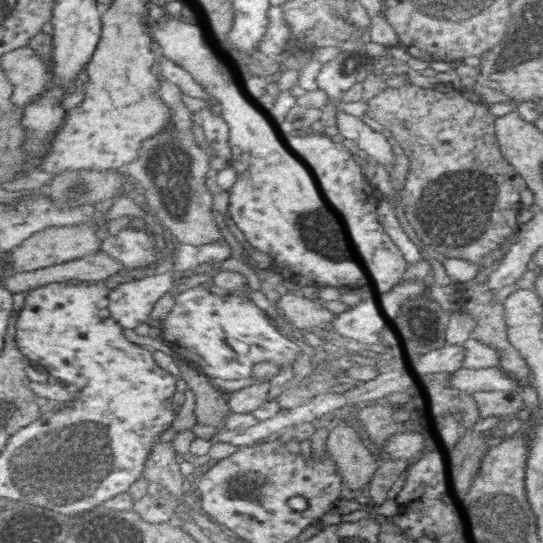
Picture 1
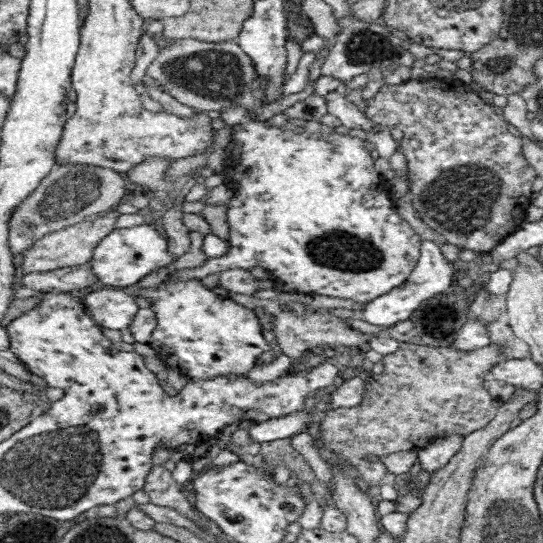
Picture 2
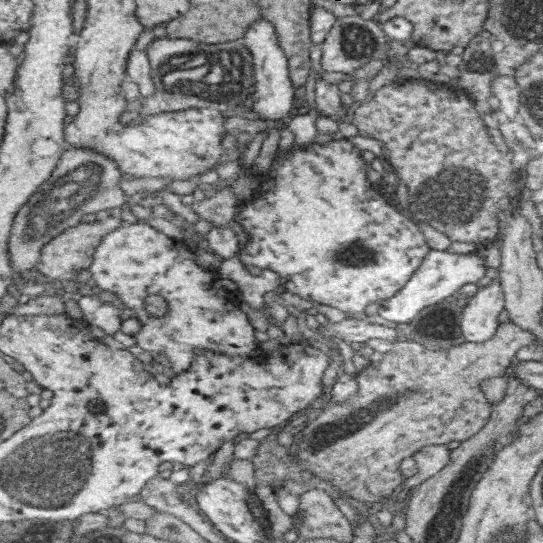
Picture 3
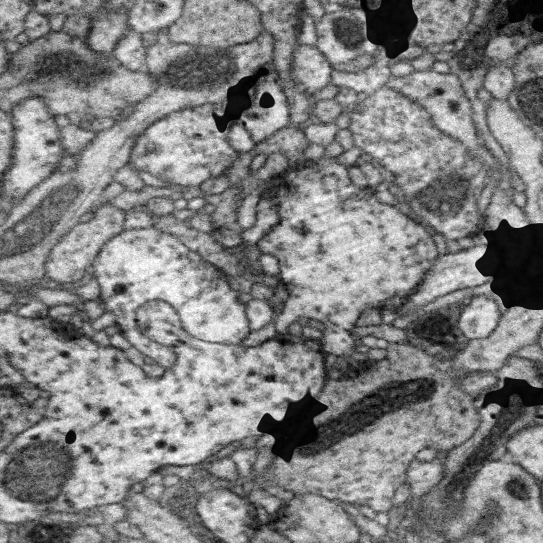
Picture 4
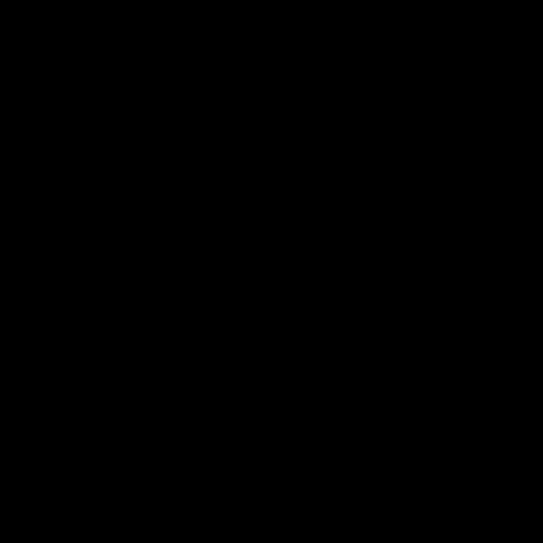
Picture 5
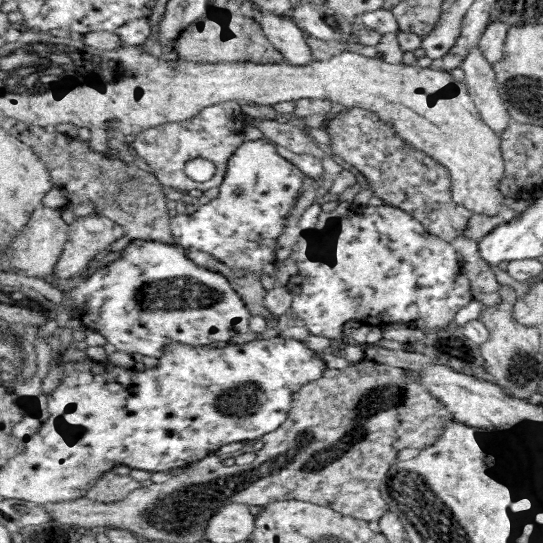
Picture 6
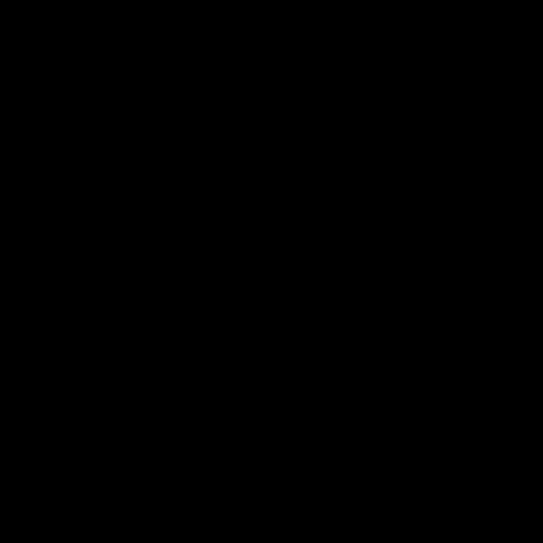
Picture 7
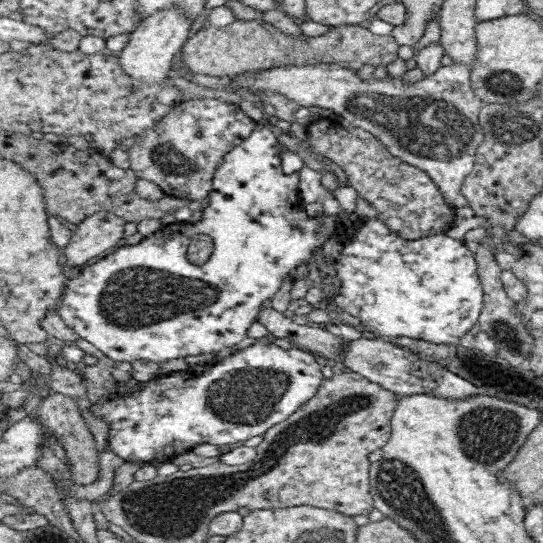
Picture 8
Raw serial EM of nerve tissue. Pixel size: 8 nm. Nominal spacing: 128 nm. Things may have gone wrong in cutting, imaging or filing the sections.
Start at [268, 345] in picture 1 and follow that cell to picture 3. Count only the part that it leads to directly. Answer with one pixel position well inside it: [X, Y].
[137, 261]

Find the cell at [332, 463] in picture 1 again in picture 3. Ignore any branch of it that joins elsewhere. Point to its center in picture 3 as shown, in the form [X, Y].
[233, 509]

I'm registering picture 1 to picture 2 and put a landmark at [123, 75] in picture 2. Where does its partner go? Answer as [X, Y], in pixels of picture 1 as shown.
[140, 66]

